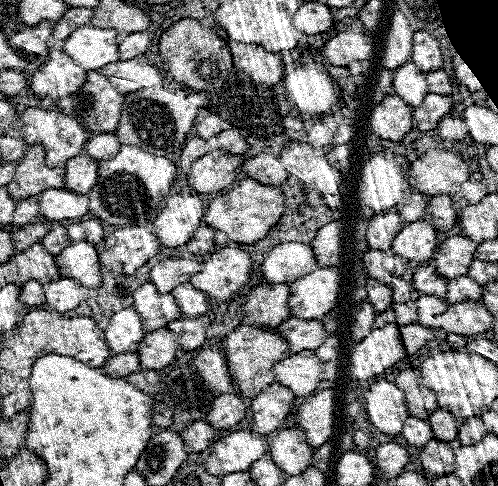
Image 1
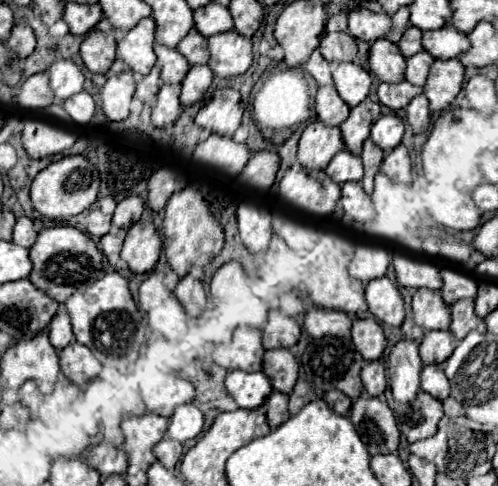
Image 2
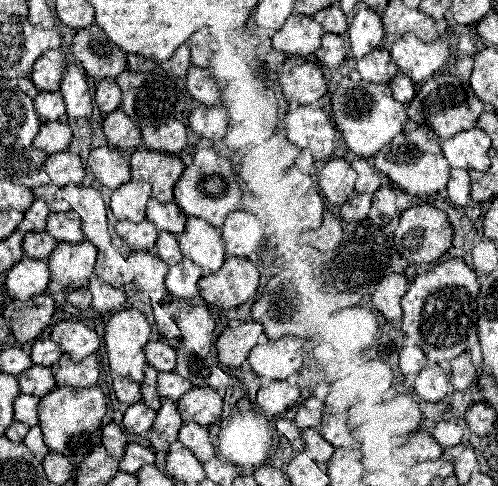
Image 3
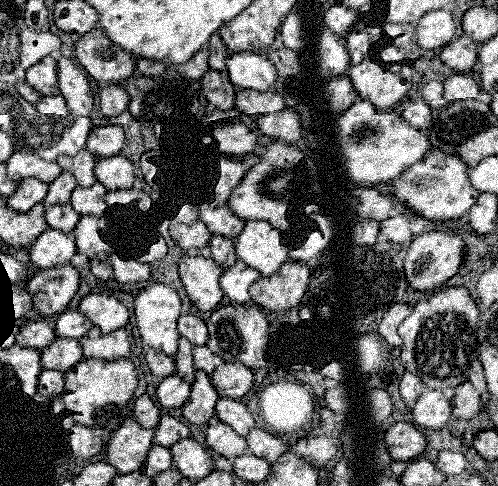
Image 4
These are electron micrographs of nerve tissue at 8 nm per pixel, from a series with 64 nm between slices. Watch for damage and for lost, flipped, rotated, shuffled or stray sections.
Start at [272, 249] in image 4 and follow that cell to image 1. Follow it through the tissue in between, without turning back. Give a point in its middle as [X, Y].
[312, 295]

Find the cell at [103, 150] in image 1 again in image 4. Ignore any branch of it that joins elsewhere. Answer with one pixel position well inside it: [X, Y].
[418, 114]

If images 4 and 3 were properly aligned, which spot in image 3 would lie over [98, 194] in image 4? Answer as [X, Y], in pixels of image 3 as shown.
[74, 219]

